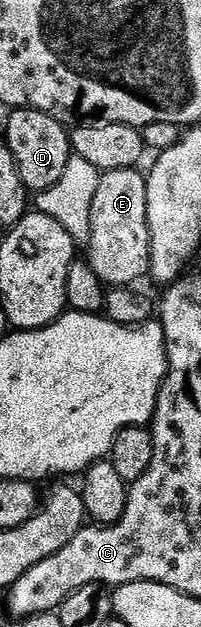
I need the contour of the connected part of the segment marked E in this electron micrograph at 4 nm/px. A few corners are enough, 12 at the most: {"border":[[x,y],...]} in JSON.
{"border":[[100,175],[89,262],[107,286],[151,271],[147,178]]}

